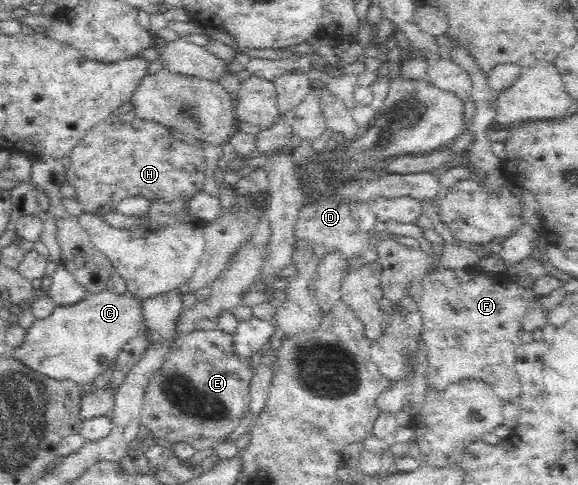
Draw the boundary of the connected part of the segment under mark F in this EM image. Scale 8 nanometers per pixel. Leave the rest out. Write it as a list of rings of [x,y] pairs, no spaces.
[[[474,263],[463,269],[432,269],[423,277],[422,293],[417,307],[423,317],[423,340],[427,351],[428,390],[438,397],[448,391],[450,383],[462,379],[482,379],[504,402],[513,402],[521,395],[519,376],[515,371],[516,349],[522,344],[520,321],[528,307],[528,301],[535,295],[533,290],[526,290],[512,281],[505,271],[494,274],[486,273]]]

